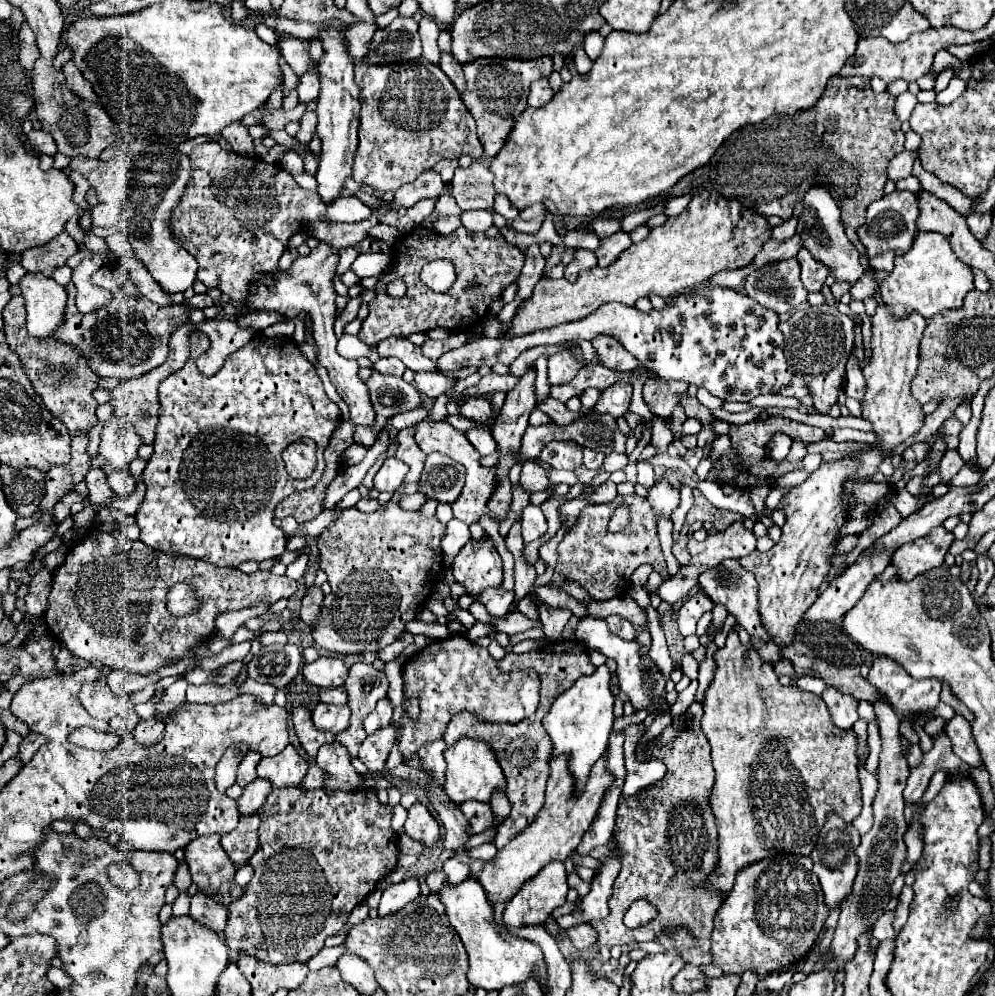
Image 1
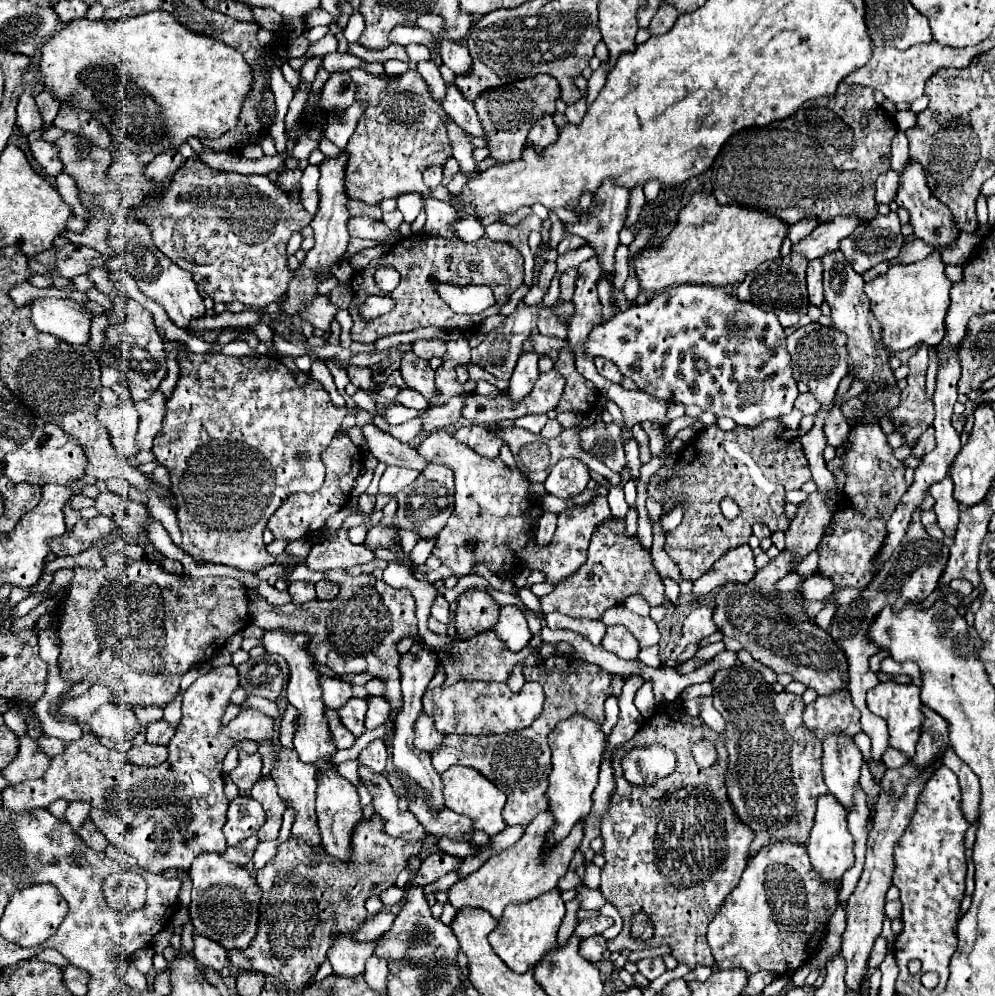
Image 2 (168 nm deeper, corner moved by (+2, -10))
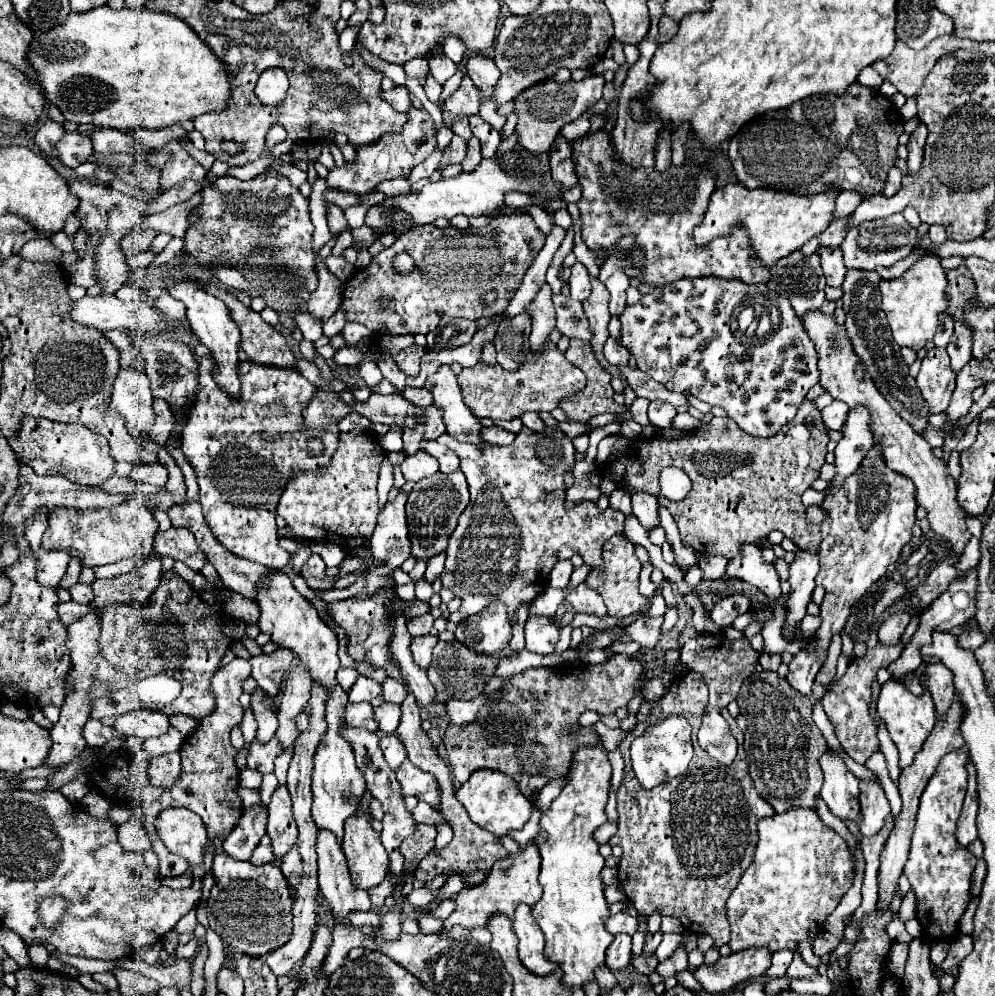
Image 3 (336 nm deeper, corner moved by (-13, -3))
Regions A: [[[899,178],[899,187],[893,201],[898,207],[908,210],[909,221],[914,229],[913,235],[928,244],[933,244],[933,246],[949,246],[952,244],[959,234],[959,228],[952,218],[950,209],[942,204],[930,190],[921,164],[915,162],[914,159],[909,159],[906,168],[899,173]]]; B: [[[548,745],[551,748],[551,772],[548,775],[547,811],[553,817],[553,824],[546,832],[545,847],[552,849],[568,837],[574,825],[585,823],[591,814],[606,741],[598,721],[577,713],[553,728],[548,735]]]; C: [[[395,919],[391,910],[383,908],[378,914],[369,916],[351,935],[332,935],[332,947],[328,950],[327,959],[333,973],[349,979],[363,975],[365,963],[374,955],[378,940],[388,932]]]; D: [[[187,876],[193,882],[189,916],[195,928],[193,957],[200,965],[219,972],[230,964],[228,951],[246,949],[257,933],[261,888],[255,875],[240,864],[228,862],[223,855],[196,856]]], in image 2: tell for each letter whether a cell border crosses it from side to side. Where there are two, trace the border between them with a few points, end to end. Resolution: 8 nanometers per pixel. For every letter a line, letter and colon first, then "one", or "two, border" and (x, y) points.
A: one
B: one
C: two, border (348, 936), (356, 941), (377, 940)
D: two, border (195, 935), (203, 935), (206, 938), (212, 939), (227, 951)

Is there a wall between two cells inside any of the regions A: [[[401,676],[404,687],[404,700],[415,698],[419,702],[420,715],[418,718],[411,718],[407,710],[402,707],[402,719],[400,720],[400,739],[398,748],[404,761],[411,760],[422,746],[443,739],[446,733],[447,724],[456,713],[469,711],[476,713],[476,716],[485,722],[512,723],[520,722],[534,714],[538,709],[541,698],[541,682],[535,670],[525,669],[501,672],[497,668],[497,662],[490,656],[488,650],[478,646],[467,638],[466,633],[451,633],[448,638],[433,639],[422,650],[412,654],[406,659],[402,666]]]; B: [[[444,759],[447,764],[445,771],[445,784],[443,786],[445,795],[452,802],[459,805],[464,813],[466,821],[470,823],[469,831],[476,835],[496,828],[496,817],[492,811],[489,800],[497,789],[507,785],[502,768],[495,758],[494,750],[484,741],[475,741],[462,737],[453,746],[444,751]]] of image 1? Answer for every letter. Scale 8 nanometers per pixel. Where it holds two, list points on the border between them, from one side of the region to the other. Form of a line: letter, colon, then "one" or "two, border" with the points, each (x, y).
A: one
B: two, border (488, 803), (470, 799), (463, 801), (459, 805)

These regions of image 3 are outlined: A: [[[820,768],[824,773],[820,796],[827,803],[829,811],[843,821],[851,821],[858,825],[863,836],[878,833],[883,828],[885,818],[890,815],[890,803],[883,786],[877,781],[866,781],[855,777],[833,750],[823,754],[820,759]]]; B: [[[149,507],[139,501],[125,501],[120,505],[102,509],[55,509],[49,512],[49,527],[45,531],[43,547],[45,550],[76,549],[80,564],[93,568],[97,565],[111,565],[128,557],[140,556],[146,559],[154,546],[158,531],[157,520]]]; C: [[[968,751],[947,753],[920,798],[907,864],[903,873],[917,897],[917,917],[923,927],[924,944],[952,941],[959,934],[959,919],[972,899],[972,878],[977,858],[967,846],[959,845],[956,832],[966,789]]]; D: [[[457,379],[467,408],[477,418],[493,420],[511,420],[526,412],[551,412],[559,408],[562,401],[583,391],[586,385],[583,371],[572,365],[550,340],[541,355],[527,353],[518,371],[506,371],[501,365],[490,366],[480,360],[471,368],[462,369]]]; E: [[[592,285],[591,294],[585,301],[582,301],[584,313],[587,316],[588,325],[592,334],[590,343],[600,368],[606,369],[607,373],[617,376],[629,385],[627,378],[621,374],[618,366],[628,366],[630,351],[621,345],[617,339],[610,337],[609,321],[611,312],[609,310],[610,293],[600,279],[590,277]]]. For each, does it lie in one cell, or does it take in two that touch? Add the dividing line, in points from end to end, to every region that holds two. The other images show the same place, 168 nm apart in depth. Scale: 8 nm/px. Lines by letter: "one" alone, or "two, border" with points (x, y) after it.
A: two, border (860, 779), (857, 785), (859, 790), (858, 802), (861, 805), (861, 820), (858, 826)
B: one
C: one
D: one
E: two, border (609, 336), (604, 342), (602, 352), (609, 362), (617, 366)

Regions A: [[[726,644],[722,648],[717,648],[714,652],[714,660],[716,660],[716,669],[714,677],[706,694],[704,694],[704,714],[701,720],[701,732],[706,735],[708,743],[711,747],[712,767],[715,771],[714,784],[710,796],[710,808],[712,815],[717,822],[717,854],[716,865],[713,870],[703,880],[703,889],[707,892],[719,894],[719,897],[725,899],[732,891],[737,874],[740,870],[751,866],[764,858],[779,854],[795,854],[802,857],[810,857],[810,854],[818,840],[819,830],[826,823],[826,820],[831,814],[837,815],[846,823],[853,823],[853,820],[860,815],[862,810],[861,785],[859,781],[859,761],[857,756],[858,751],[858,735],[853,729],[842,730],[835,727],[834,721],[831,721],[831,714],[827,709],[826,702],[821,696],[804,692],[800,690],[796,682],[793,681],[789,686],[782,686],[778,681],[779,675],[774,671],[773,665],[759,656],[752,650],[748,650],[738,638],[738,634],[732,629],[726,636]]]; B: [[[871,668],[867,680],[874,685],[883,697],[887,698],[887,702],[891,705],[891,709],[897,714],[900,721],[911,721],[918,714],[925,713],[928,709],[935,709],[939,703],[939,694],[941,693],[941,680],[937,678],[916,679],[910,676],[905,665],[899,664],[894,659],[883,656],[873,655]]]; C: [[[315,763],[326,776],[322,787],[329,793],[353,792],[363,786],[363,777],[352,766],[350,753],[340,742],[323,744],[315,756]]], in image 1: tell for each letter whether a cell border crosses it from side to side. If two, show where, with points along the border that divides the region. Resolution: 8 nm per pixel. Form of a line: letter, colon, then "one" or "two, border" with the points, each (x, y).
A: one
B: one
C: one

